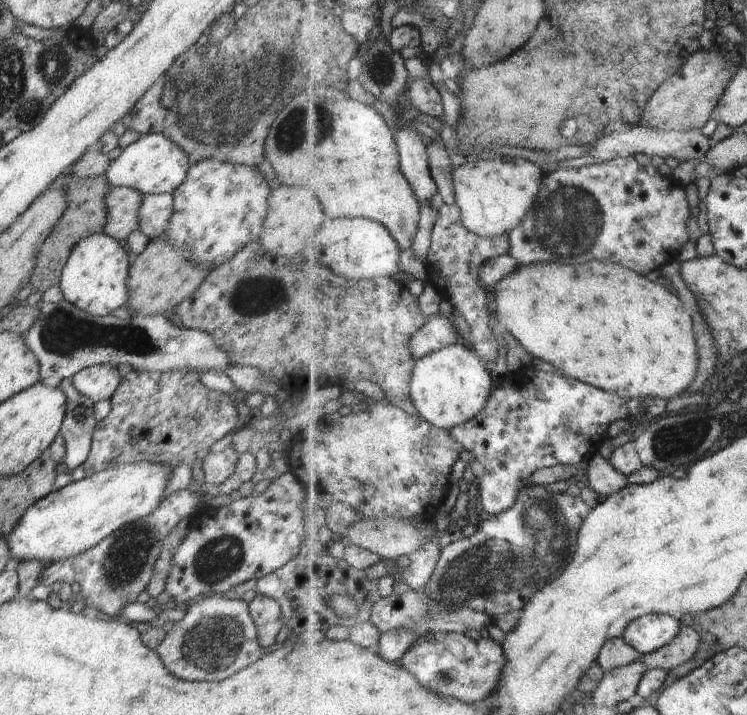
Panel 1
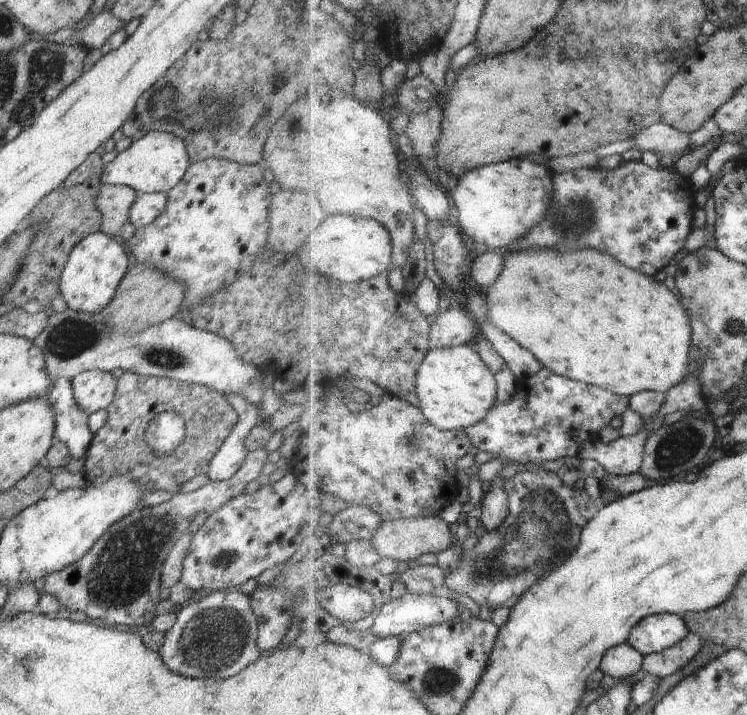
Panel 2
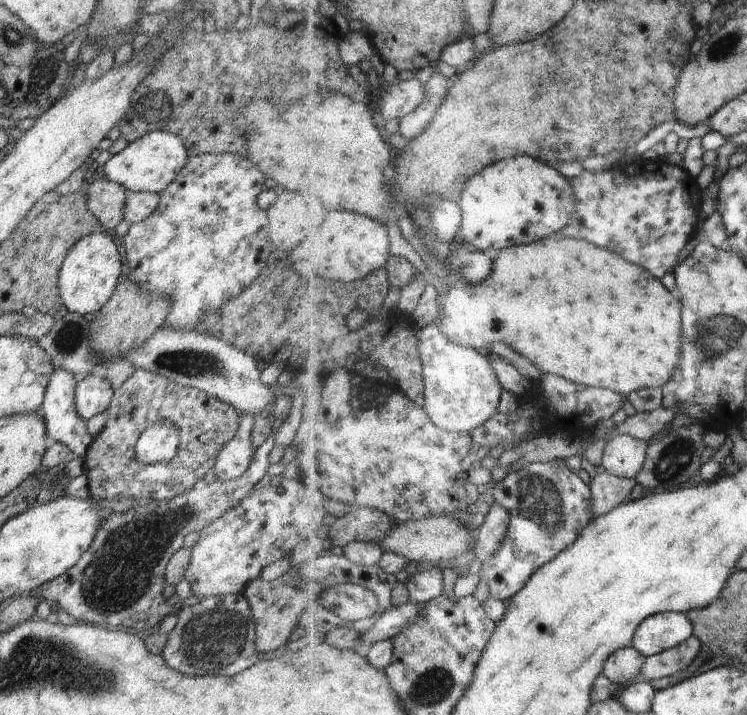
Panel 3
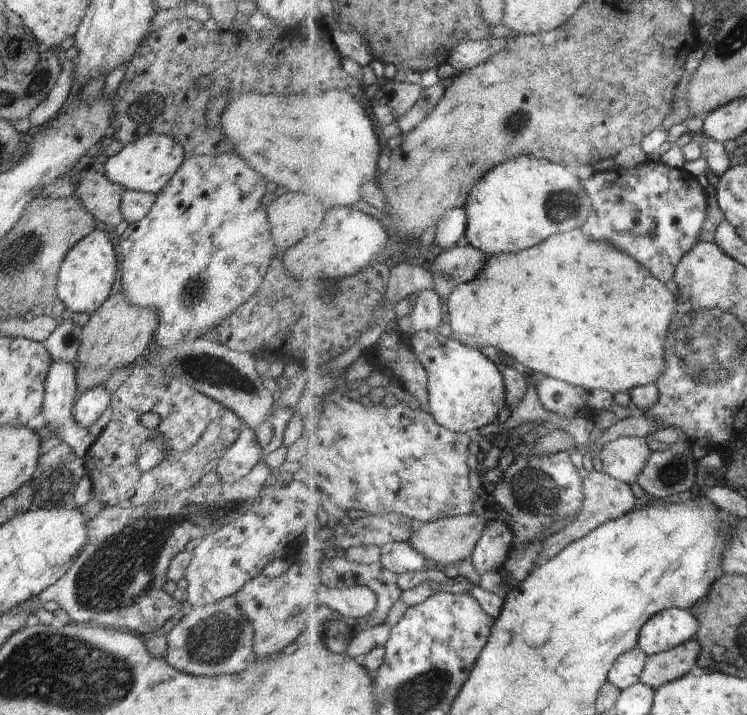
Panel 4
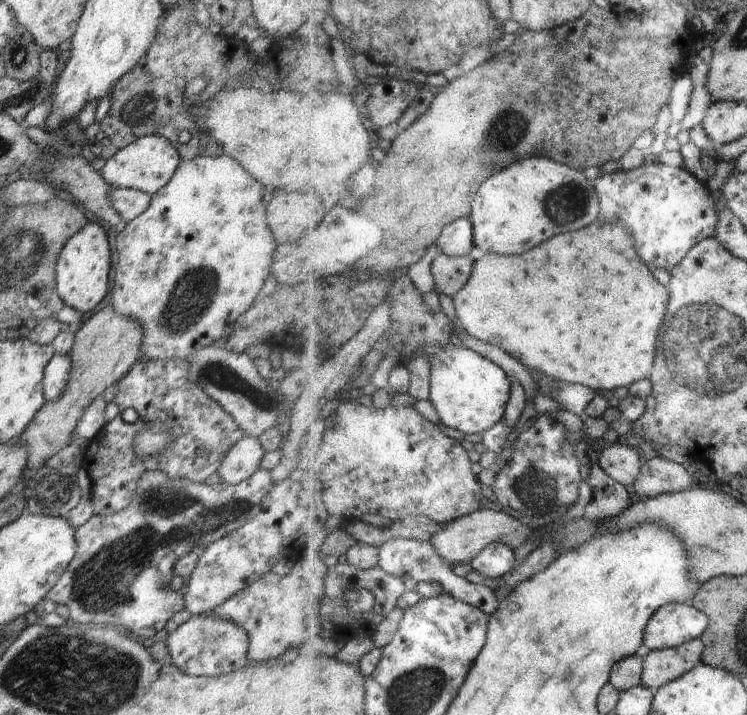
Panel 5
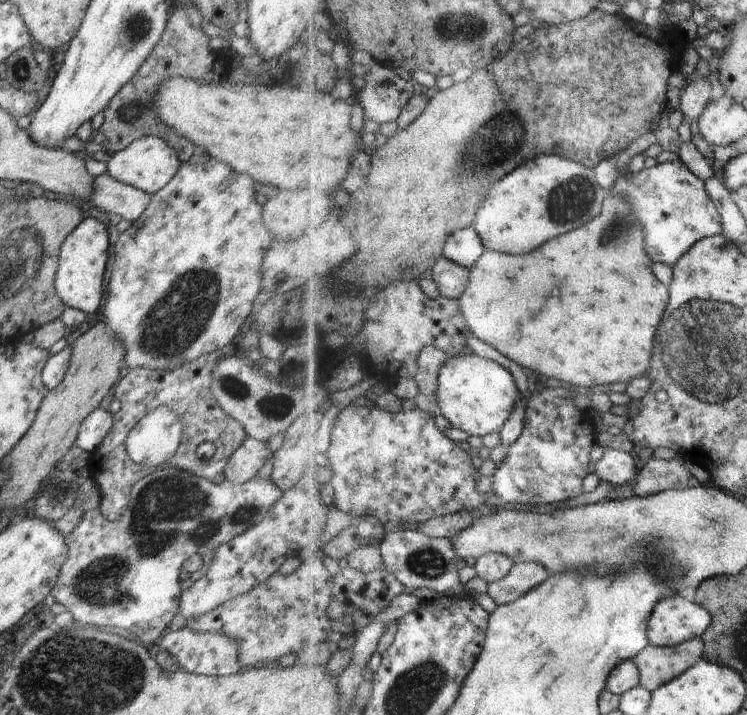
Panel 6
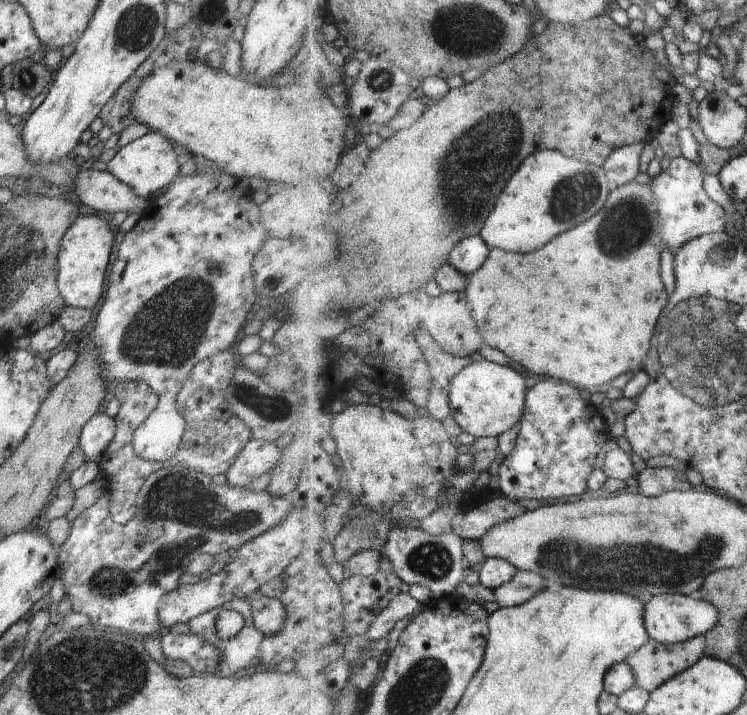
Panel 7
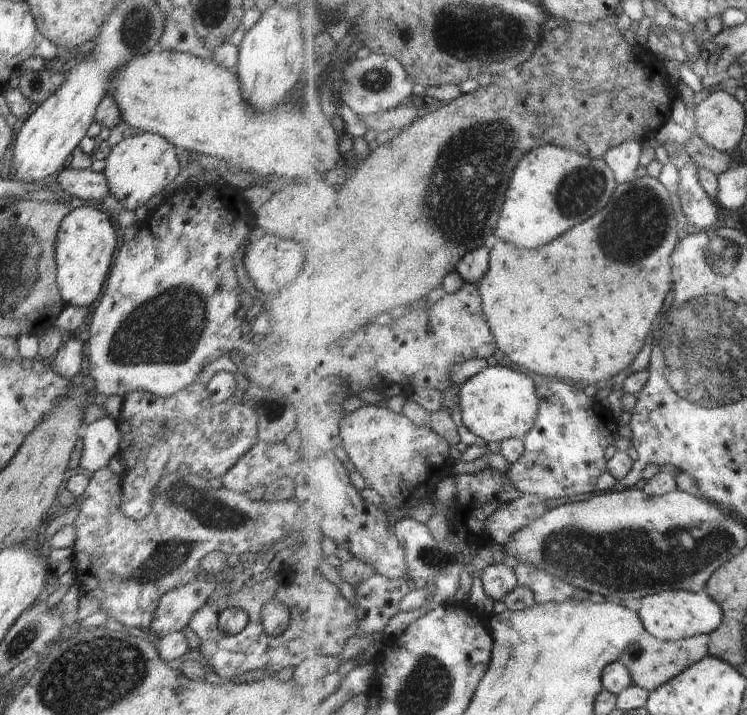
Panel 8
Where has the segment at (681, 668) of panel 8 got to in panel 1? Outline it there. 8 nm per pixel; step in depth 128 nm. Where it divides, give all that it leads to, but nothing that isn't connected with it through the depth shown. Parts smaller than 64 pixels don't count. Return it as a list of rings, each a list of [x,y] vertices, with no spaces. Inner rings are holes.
[[[683,622],[680,636],[672,644],[644,656],[646,666],[649,670],[674,670],[681,664],[686,664],[695,659],[701,646],[701,634],[694,627]]]

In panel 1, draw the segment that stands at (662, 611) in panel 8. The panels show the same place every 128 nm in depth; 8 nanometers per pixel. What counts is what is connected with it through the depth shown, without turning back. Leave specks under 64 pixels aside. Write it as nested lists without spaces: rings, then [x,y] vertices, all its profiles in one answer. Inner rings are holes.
[[[644,615],[628,626],[625,639],[645,656],[672,644],[682,632],[682,623],[672,615]]]

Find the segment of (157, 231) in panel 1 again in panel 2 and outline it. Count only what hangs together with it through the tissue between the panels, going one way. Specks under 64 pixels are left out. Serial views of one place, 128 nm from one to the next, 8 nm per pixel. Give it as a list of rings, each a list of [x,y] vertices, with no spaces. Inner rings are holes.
[[[142,193],[136,194],[136,200],[128,208],[128,222],[136,228],[144,228],[152,224],[166,208],[166,193]]]

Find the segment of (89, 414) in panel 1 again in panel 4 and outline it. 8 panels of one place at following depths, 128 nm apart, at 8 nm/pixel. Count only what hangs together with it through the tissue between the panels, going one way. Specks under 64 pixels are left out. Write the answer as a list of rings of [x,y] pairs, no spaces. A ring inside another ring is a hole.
[[[54,361],[45,381],[45,396],[41,414],[46,420],[46,428],[51,431],[53,437],[64,442],[75,453],[76,457],[84,459],[86,452],[95,441],[90,436],[88,429],[83,428],[74,419],[73,407],[77,402],[77,398],[77,377],[74,366]]]

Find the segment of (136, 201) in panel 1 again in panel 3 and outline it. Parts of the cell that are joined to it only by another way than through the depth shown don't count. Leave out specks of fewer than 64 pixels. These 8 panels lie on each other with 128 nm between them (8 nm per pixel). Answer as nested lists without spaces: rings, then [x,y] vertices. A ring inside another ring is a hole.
[[[106,178],[88,181],[88,210],[99,220],[105,232],[113,233],[122,222],[127,192],[125,186]]]

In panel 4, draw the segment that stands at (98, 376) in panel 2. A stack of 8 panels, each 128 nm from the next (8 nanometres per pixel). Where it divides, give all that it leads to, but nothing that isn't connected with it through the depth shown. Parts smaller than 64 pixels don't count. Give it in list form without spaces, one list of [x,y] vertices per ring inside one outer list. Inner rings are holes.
[[[99,385],[86,390],[77,398],[77,402],[73,407],[73,416],[83,428],[88,429],[110,406],[110,392],[103,385]]]

